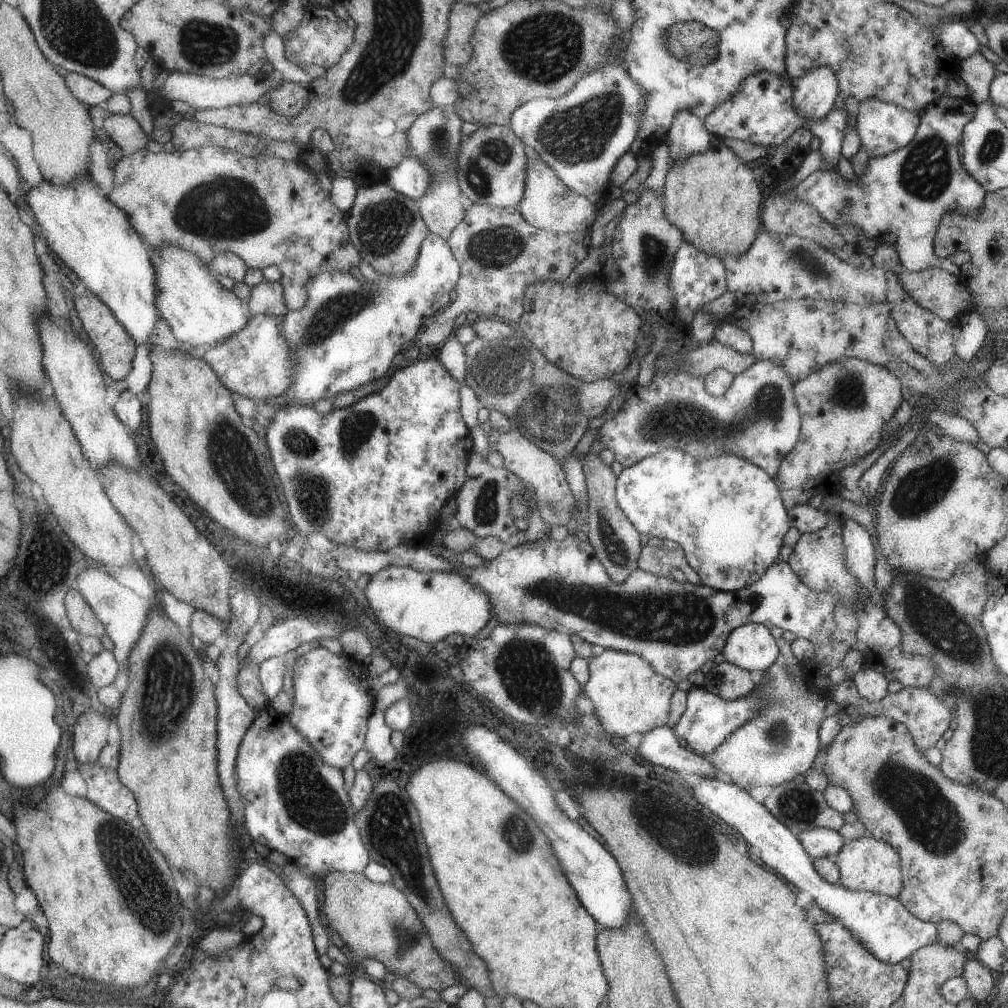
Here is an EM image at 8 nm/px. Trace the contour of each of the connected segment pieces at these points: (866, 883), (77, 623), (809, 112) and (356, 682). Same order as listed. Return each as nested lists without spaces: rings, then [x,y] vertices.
[[[864,836],[844,844],[843,849],[833,858],[839,881],[837,885],[853,891],[867,891],[897,898],[903,889],[903,876],[900,874],[900,854],[895,847],[883,840]]]
[[[70,589],[64,602],[66,618],[77,638],[84,635],[101,637],[106,634],[106,626],[96,615],[92,606],[85,600],[79,591]]]
[[[817,66],[802,78],[792,80],[796,110],[809,120],[827,116],[833,104],[839,104],[837,78],[829,66]]]
[[[321,646],[304,653],[294,664],[294,707],[287,714],[288,719],[326,763],[341,770],[351,765],[356,754],[365,749],[368,721],[376,712],[368,677],[369,666]]]

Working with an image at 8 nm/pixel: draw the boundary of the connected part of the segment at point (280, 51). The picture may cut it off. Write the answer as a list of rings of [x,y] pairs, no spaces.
[[[275,30],[267,31],[264,38],[264,47],[274,71],[283,76],[285,80],[295,81],[305,86],[314,81],[305,70],[302,70],[299,65],[291,62],[286,57],[286,46],[282,34]]]

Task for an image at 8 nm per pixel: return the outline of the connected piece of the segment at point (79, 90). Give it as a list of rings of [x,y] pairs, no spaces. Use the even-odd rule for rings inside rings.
[[[69,73],[65,78],[73,94],[89,107],[105,107],[106,102],[114,95],[114,92],[108,86],[88,76]]]

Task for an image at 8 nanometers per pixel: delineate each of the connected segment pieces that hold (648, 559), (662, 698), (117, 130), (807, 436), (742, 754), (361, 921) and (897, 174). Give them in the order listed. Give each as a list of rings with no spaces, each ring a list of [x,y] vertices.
[[[670,539],[662,540],[660,548],[645,545],[638,564],[643,571],[669,580],[671,580],[671,572],[679,569],[690,583],[702,584],[702,579],[687,561],[685,550]]]
[[[607,649],[591,658],[590,680],[584,693],[592,701],[595,715],[604,730],[615,737],[649,733],[670,722],[670,711],[677,684],[658,674],[640,655]]]
[[[111,114],[103,121],[102,126],[113,142],[119,147],[129,150],[131,155],[149,146],[150,135],[130,114]]]
[[[843,358],[827,362],[803,380],[797,380],[791,388],[800,412],[799,441],[781,462],[776,476],[772,477],[779,485],[781,499],[784,500],[784,506],[788,509],[806,504],[816,495],[813,488],[817,488],[831,472],[851,466],[870,454],[878,445],[877,442],[882,430],[885,430],[885,424],[893,422],[893,414],[897,414],[901,406],[905,406],[905,390],[901,390],[901,378],[897,378],[893,370],[887,370],[884,366],[873,365],[860,359]]]
[[[785,655],[777,658],[769,669],[763,671],[759,682],[769,685],[774,692],[769,706],[732,733],[715,753],[705,756],[720,772],[727,774],[733,784],[746,791],[763,786],[777,787],[796,776],[805,775],[821,750],[818,729],[828,699],[821,693],[797,689],[784,673],[784,660]]]
[[[329,871],[323,881],[323,913],[330,928],[348,945],[356,961],[373,958],[384,963],[391,976],[410,979],[421,988],[438,993],[460,983],[455,968],[441,958],[420,915],[397,886],[371,881],[364,872]]]
[[[941,96],[937,101],[929,102],[929,105],[919,112],[920,125],[917,126],[916,135],[912,141],[895,152],[885,154],[884,157],[870,158],[865,174],[857,177],[857,180],[853,180],[853,182],[845,182],[836,169],[832,172],[817,170],[803,178],[794,188],[778,191],[781,183],[792,182],[793,175],[789,174],[787,177],[781,178],[778,184],[775,185],[775,182],[769,184],[767,192],[780,195],[790,193],[793,199],[808,203],[820,215],[820,218],[829,224],[835,224],[835,226],[837,224],[855,224],[859,228],[860,235],[857,238],[856,248],[862,254],[871,257],[875,246],[891,244],[896,247],[900,264],[906,271],[921,271],[932,267],[945,270],[955,277],[964,277],[971,271],[971,256],[959,251],[946,258],[938,258],[933,241],[936,237],[937,226],[940,225],[945,213],[958,209],[961,213],[967,213],[968,216],[973,213],[976,217],[976,214],[984,207],[987,192],[965,170],[959,152],[964,127],[975,117],[976,106],[966,97]]]

